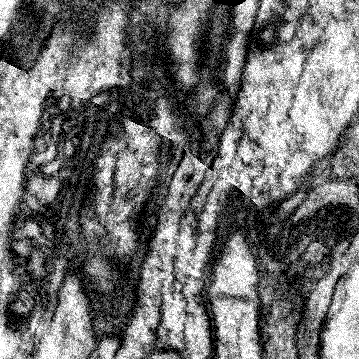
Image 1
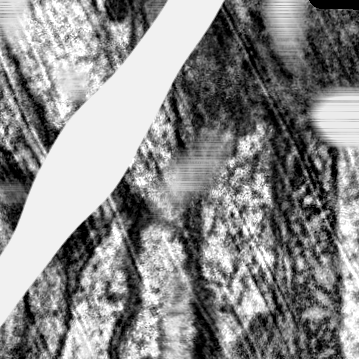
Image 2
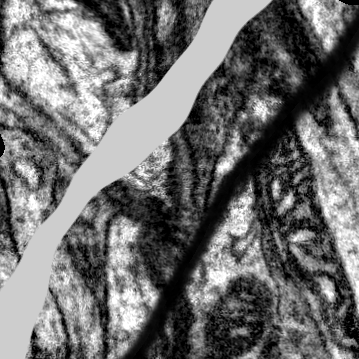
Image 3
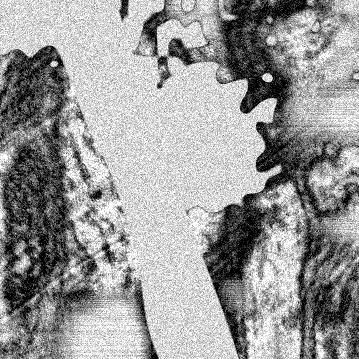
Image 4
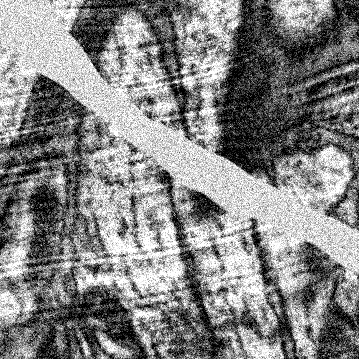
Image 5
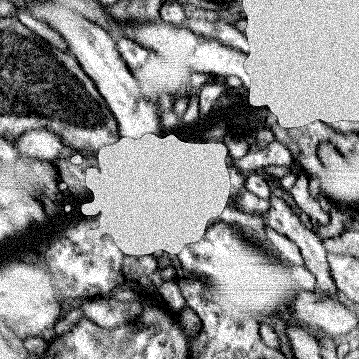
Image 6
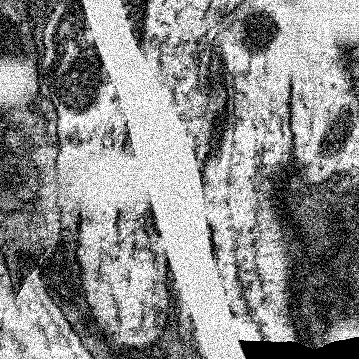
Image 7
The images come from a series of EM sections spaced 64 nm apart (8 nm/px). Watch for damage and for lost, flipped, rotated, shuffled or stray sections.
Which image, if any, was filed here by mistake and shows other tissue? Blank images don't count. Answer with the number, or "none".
6

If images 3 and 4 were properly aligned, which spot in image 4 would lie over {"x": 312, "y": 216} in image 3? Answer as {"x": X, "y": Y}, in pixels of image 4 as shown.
{"x": 14, "y": 229}

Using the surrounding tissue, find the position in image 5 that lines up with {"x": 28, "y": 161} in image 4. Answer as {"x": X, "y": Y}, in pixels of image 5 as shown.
{"x": 55, "y": 164}

